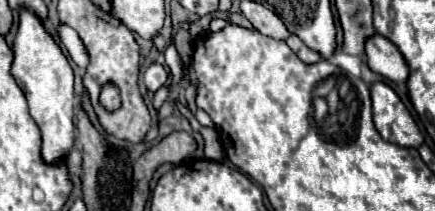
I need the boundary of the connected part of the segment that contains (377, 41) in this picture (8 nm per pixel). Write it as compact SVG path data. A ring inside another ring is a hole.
M373 35L371 39L367 39L365 53L367 53L367 65L371 71L383 75L395 85L407 83L409 65L401 55L401 51L389 39L381 35Z

